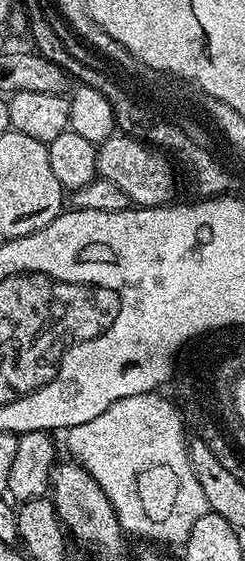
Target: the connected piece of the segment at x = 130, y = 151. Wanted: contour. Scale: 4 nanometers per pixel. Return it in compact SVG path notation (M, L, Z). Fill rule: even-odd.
M113 135L99 142L96 150L96 172L99 176L110 179L110 183L122 187L133 206L167 205L175 198L172 196L176 193L176 177L172 174L173 162L168 162L163 156L167 157L159 148L134 137Z

